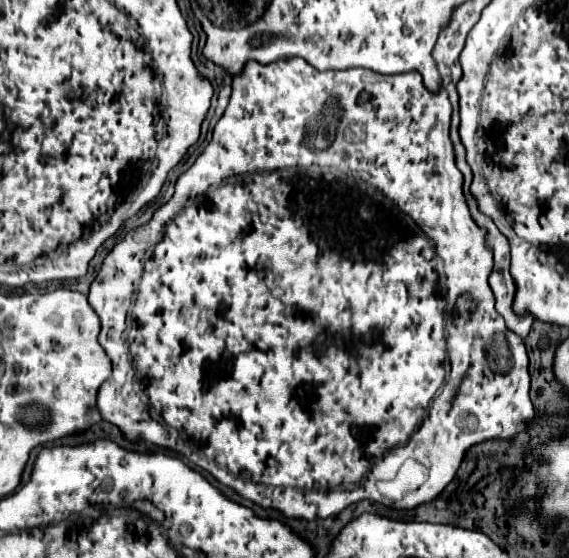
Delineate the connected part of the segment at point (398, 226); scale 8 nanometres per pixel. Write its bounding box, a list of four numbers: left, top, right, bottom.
[89,57,535,521]

